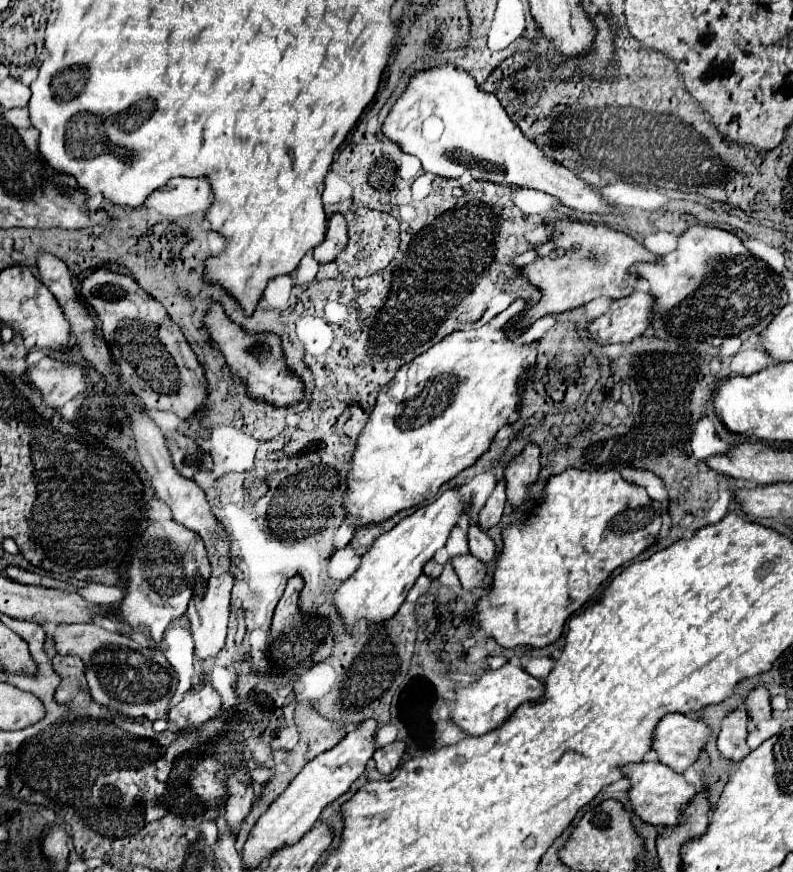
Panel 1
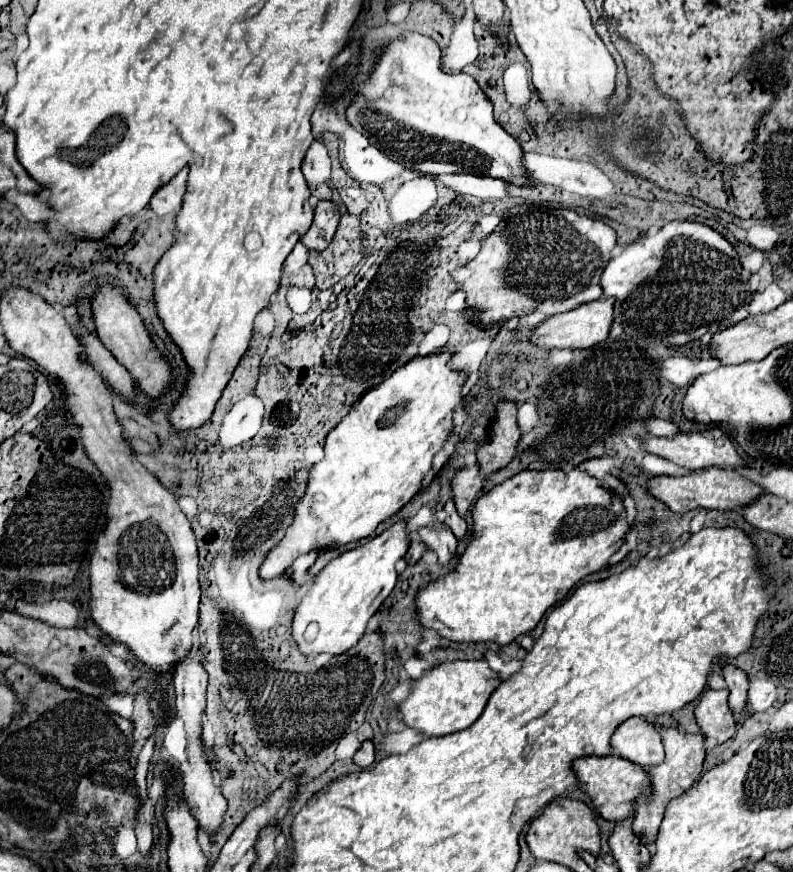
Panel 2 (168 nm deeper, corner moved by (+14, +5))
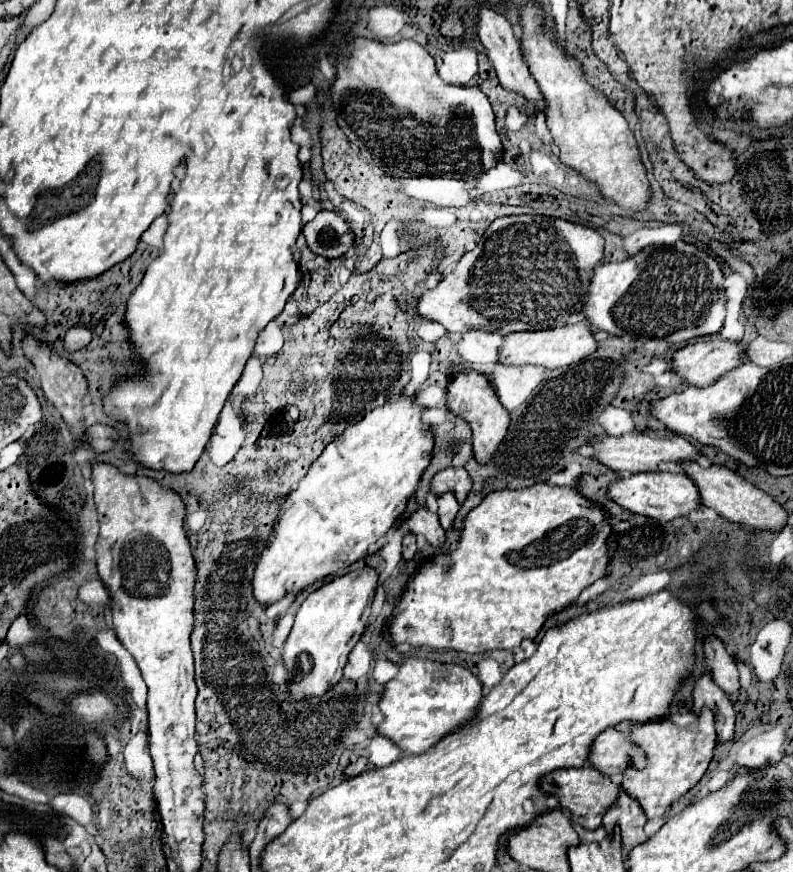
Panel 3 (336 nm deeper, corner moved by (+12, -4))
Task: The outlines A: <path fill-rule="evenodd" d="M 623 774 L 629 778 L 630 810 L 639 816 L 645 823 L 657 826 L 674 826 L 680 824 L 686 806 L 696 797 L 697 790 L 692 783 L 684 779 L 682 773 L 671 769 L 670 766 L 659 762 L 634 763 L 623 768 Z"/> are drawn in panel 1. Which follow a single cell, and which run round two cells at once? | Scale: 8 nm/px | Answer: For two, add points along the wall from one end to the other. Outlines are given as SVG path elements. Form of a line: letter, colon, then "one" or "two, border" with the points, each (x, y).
A: one

